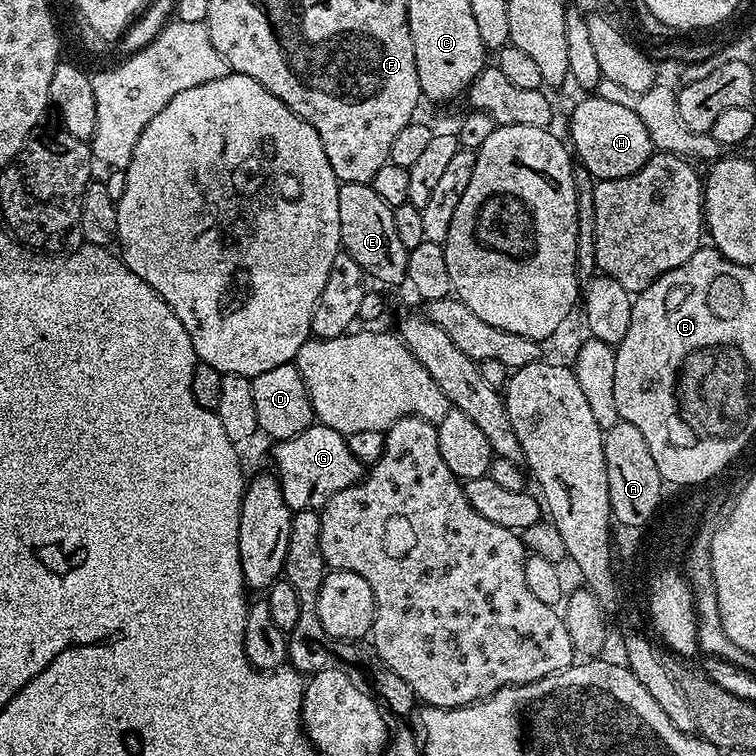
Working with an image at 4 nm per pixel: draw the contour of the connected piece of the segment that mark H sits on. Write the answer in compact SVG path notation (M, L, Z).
M595 94L585 96L588 97L577 102L568 120L568 132L572 135L570 148L578 163L590 170L593 181L626 178L642 170L654 155L654 147L633 105L610 102Z

